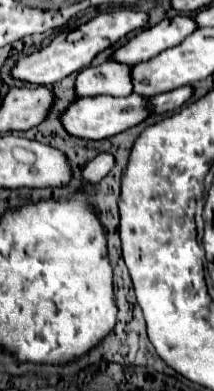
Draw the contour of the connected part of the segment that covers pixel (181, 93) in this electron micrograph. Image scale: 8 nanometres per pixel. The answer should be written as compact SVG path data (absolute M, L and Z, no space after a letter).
M181 86L181 88L175 88L171 92L165 92L161 96L149 98L151 106L153 106L153 116L159 116L159 114L165 114L165 112L181 108L191 98L191 92L193 92L191 86Z

